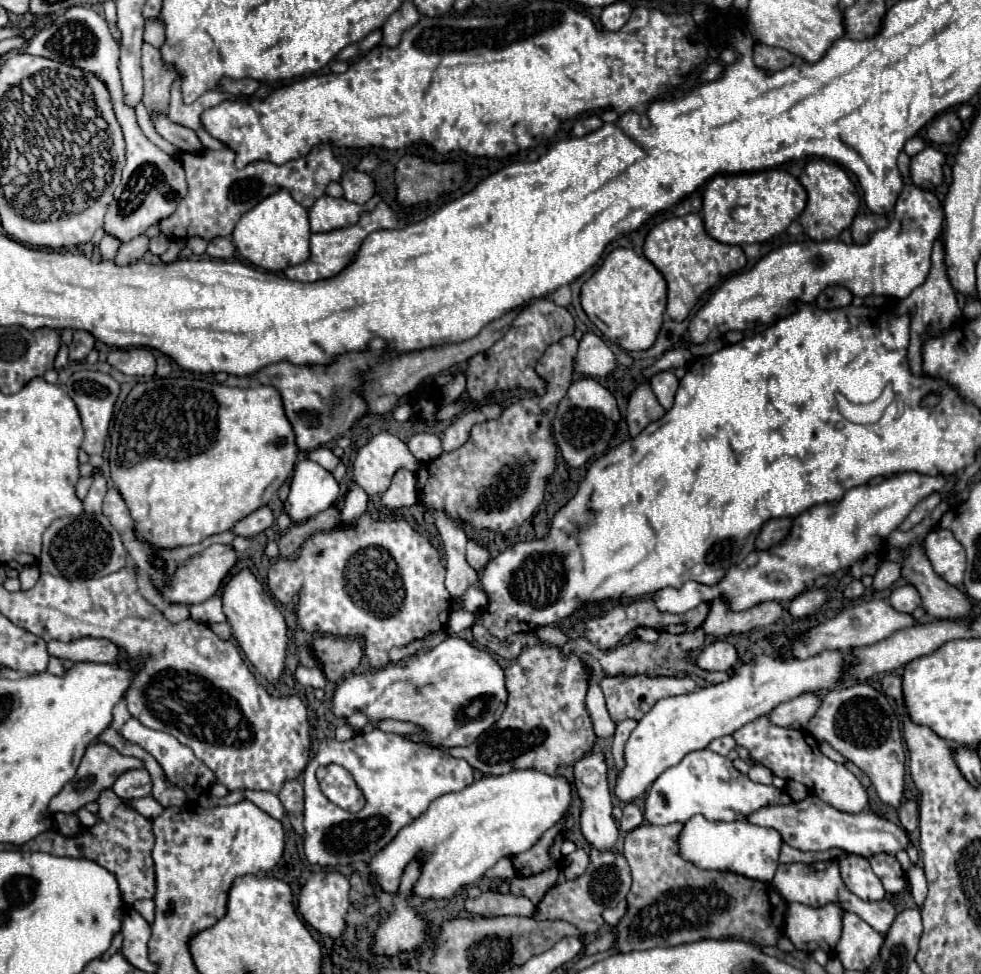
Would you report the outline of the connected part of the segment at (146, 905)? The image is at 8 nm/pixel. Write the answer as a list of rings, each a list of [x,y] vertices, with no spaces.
[[[139,899],[139,901],[133,903],[133,909],[135,909],[137,913],[141,913],[141,917],[143,917],[147,923],[151,923],[153,917],[155,917],[155,901],[153,901],[153,899]]]

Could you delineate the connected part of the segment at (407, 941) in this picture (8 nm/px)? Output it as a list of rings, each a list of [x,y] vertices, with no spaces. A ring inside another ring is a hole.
[[[411,861],[401,877],[399,893],[395,895],[395,911],[379,925],[375,933],[373,953],[377,955],[397,955],[401,951],[413,951],[425,941],[427,923],[419,917],[419,913],[407,903],[411,897],[411,887],[421,875],[421,863]]]

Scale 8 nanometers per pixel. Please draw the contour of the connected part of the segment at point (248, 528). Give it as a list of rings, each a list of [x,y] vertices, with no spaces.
[[[261,507],[257,511],[253,511],[249,517],[245,517],[243,521],[233,525],[233,533],[241,535],[241,537],[255,537],[261,531],[265,531],[267,527],[271,527],[273,523],[273,513],[269,507]]]

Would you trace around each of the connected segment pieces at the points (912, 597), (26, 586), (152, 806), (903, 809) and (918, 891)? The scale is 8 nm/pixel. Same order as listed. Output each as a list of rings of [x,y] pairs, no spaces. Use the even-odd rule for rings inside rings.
[[[903,585],[903,587],[893,589],[893,593],[889,597],[889,605],[895,611],[911,613],[913,609],[917,609],[921,605],[921,597],[919,597],[919,593],[917,593],[917,589],[913,585]]]
[[[37,565],[23,567],[23,571],[19,573],[19,579],[21,579],[21,589],[29,591],[37,583],[37,579],[39,579],[39,567]]]
[[[141,797],[139,801],[125,801],[125,803],[131,805],[131,809],[135,809],[137,813],[141,813],[147,819],[155,819],[163,811],[163,807],[153,797]]]
[[[905,801],[899,807],[899,819],[901,819],[901,827],[911,833],[917,829],[917,821],[919,821],[919,811],[917,811],[917,803],[915,801]]]
[[[911,863],[911,867],[907,869],[907,879],[911,885],[911,893],[915,903],[921,907],[925,897],[927,897],[927,881],[925,881],[925,873],[917,863]]]

